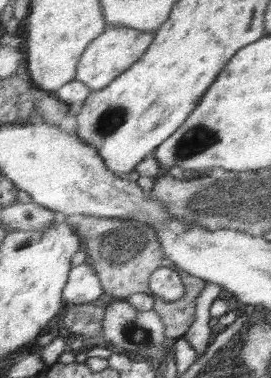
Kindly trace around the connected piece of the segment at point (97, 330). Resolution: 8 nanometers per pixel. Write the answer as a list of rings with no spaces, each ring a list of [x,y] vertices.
[[[104,301],[81,305],[70,304],[63,313],[63,332],[68,336],[81,334],[91,340],[102,341],[102,320],[104,319]]]

